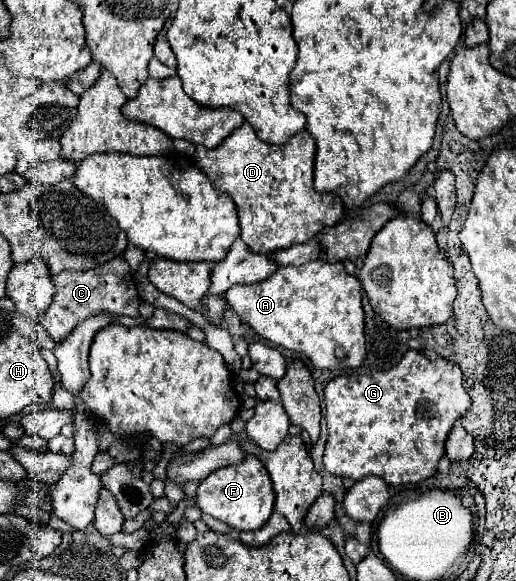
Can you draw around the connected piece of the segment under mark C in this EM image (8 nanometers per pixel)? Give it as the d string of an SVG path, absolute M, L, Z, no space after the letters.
M116 257L108 261L106 265L100 265L96 269L88 271L62 271L54 277L56 293L52 305L46 309L42 317L42 325L48 331L48 335L60 343L80 321L84 321L90 315L96 315L100 311L114 313L114 315L128 315L138 317L138 289L132 279L130 265L124 257Z

